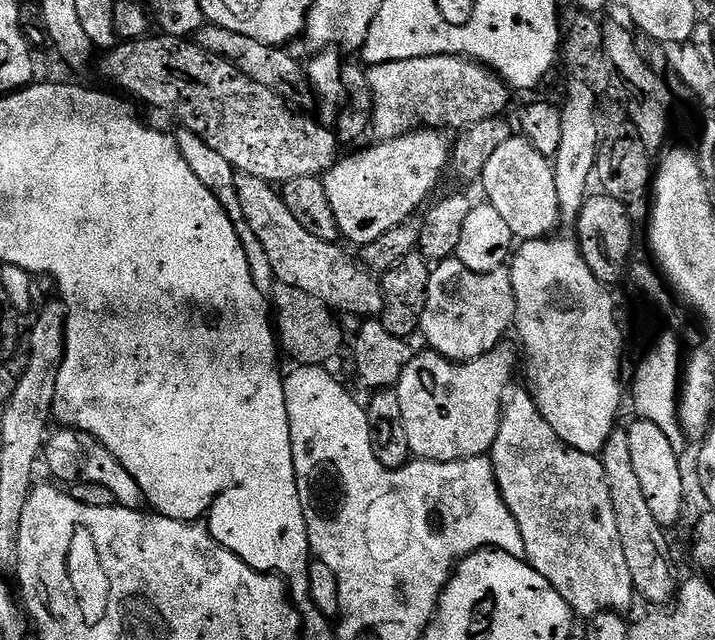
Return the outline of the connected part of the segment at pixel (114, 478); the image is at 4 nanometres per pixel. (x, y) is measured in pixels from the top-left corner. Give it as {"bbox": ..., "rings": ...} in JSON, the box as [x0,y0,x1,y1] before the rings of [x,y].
{"bbox":[42,426,146,512],"rings":[[[67,426],[59,429],[61,432],[53,431],[47,437],[42,453],[43,463],[48,463],[48,468],[61,480],[59,483],[64,486],[71,486],[78,483],[93,483],[106,486],[114,494],[116,504],[121,508],[129,508],[135,512],[145,507],[146,501],[142,494],[142,486],[134,482],[130,470],[102,446],[102,442],[95,440],[89,432],[82,432]]]}

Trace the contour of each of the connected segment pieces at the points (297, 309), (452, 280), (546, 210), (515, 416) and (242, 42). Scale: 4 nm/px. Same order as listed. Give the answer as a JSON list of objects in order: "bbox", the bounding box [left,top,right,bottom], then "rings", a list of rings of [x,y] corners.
[{"bbox":[270,282,344,366],"rings":[[[276,282],[270,295],[270,308],[274,313],[274,331],[278,344],[296,359],[300,366],[324,366],[340,352],[344,344],[344,332],[336,321],[337,313],[327,308],[318,298],[310,298],[306,290]]]},{"bbox":[419,258,516,360],"rings":[[[455,258],[441,260],[432,268],[432,277],[428,283],[426,306],[420,319],[419,331],[424,332],[424,340],[431,351],[448,360],[473,360],[490,350],[501,347],[508,328],[513,327],[516,319],[516,299],[512,289],[512,273],[507,267],[493,272],[475,272]]]},{"bbox":[480,136,560,241],"rings":[[[509,136],[494,150],[480,179],[487,203],[494,206],[519,241],[545,239],[560,222],[560,203],[553,163],[529,137]]]},{"bbox":[490,391,634,618],"rings":[[[531,391],[515,392],[502,405],[498,438],[490,457],[501,497],[522,532],[528,565],[538,570],[538,574],[542,574],[542,578],[562,594],[577,617],[591,618],[599,612],[627,613],[634,589],[630,566],[626,566],[626,554],[622,554],[618,518],[614,518],[614,502],[610,498],[603,463],[595,456],[587,456],[562,443],[542,418]]]},{"bbox":[194,23,309,102],"rings":[[[205,23],[202,29],[194,36],[195,43],[202,50],[210,54],[229,60],[246,78],[258,82],[258,86],[266,86],[266,90],[274,90],[284,100],[296,102],[303,92],[309,91],[306,79],[306,68],[303,63],[299,64],[290,53],[284,52],[283,47],[266,42],[258,42],[254,38],[246,38],[246,34],[238,34],[234,30],[226,30],[217,24]]]}]

